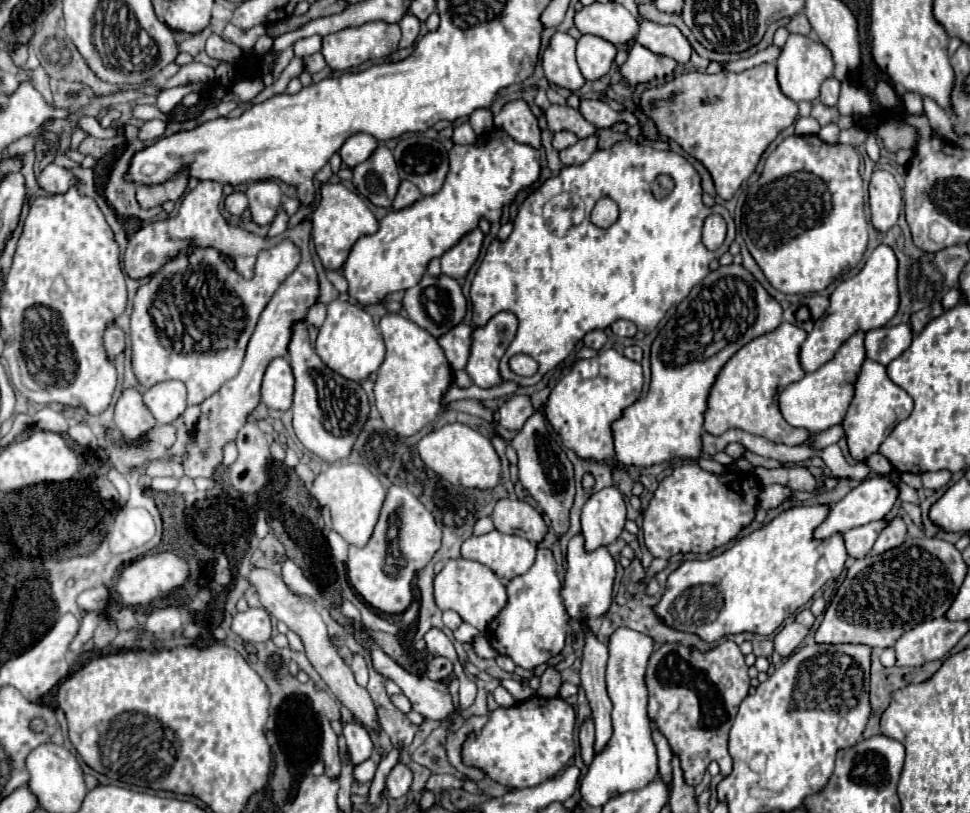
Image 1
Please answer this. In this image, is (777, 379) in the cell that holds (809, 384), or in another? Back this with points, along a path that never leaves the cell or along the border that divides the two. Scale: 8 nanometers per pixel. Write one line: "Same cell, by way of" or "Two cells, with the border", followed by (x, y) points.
Two cells, with the border (806, 373), (800, 381), (788, 385), (779, 394), (778, 400), (784, 419), (794, 427), (807, 429), (810, 435)

